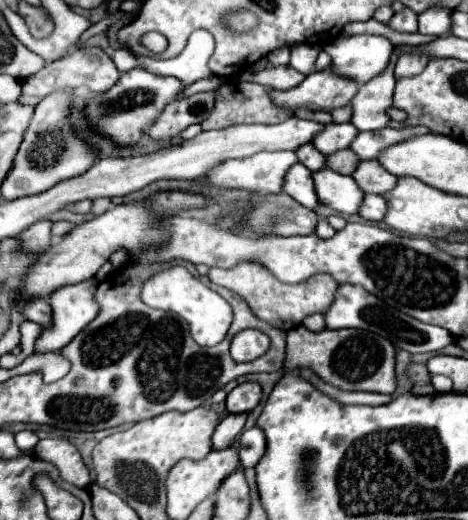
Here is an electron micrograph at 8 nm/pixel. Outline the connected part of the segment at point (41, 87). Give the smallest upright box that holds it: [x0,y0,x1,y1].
[22,48,120,98]

